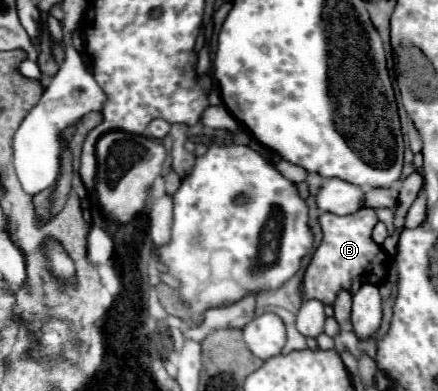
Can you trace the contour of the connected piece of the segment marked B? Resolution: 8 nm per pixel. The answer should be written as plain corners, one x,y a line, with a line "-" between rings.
359,208
347,216
321,214
319,226
323,232
323,242
315,250
301,284
301,298
315,298
323,304
333,304
341,290
355,294
363,282
381,284
387,278
387,254
379,244
373,242
371,232
379,222
373,208

